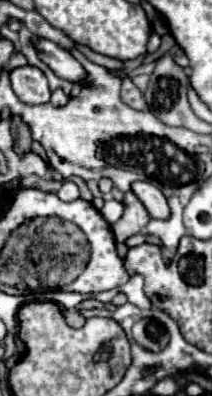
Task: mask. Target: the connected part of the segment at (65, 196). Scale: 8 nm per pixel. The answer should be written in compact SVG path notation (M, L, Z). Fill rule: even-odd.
M67 181L67 183L63 183L63 187L57 191L57 197L59 197L61 201L75 201L75 199L79 199L79 189L77 189L77 185L75 185L73 181Z

